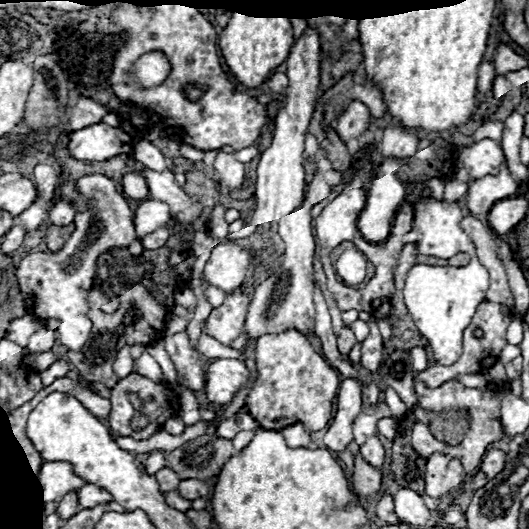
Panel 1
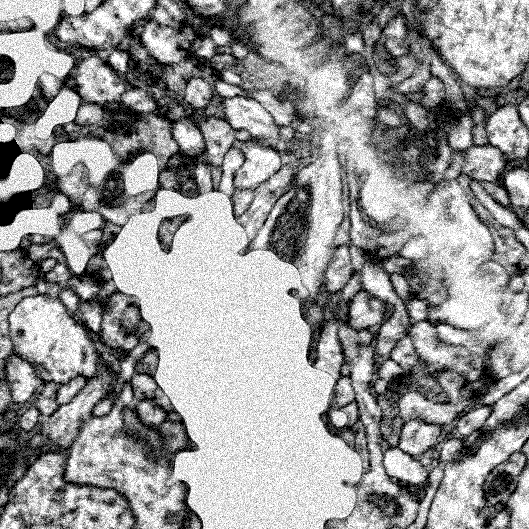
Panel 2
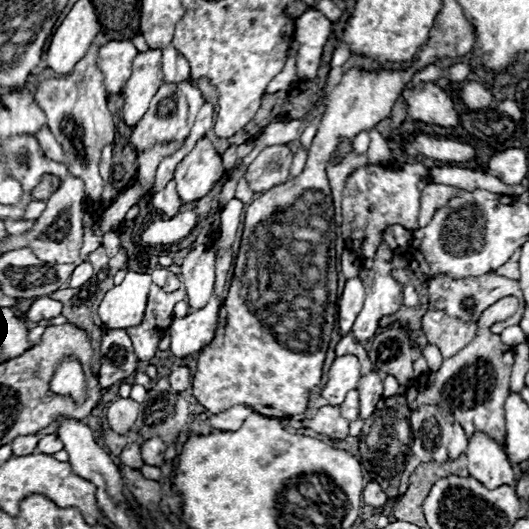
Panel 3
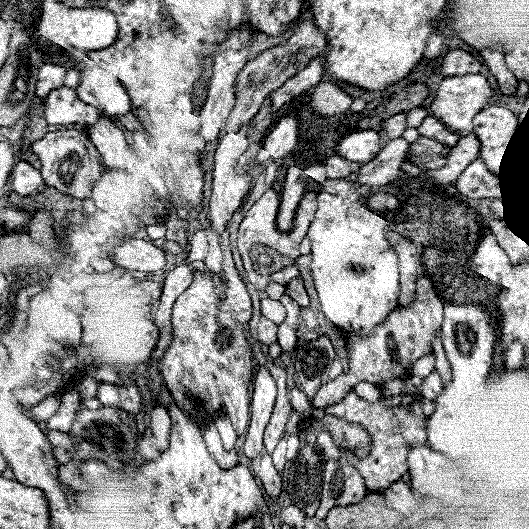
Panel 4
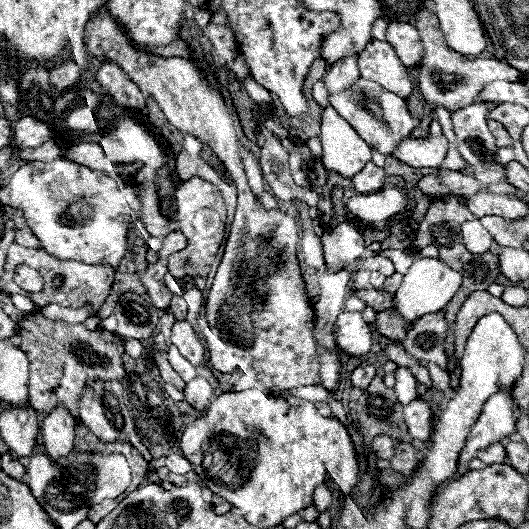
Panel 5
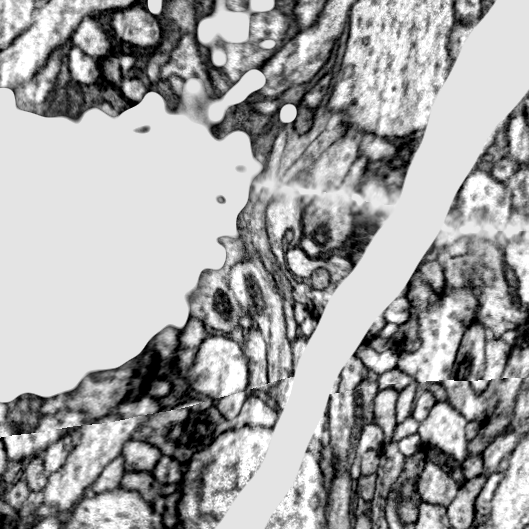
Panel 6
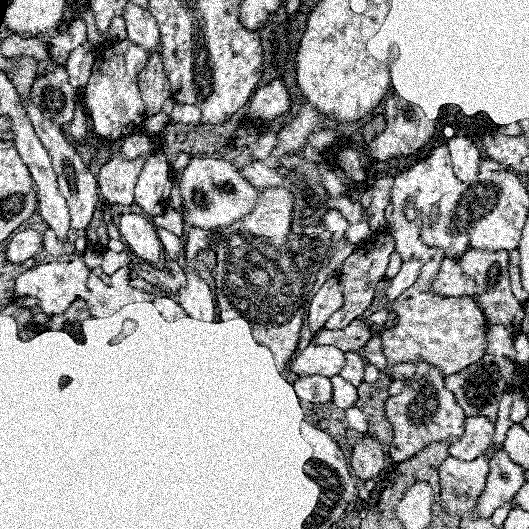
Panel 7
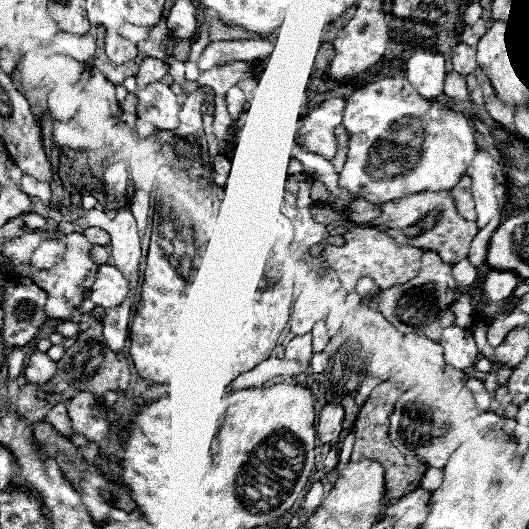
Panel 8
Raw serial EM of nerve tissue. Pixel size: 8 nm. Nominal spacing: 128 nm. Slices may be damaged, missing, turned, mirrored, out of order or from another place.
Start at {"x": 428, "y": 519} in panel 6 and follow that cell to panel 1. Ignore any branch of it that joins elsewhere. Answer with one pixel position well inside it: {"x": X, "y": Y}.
{"x": 444, "y": 474}

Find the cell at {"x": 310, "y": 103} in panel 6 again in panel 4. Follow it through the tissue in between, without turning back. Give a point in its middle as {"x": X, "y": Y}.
{"x": 311, "y": 76}

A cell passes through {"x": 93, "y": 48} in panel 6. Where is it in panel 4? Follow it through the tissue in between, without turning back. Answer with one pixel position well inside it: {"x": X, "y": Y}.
{"x": 51, "y": 77}

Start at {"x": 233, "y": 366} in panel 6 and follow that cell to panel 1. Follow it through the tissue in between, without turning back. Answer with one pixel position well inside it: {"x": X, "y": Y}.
{"x": 227, "y": 376}

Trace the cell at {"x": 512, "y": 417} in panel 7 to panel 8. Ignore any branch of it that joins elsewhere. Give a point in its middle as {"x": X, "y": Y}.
{"x": 464, "y": 316}

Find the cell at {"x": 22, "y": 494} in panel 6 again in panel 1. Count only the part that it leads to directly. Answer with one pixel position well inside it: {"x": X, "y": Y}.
{"x": 51, "y": 528}

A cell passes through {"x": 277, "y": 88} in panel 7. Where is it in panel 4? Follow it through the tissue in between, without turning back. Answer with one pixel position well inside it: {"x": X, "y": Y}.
{"x": 228, "y": 193}

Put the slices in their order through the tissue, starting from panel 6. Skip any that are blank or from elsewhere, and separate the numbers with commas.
6, 2, 1, 4, 5, 3, 8, 7

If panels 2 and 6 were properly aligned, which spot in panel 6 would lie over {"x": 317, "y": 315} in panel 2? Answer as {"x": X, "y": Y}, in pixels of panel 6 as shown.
{"x": 290, "y": 361}

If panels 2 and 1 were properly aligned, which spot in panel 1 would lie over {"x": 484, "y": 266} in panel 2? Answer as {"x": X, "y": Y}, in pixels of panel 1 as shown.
{"x": 479, "y": 309}

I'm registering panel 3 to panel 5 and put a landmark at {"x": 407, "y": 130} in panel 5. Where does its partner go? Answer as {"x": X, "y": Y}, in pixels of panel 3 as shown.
{"x": 131, "y": 162}

